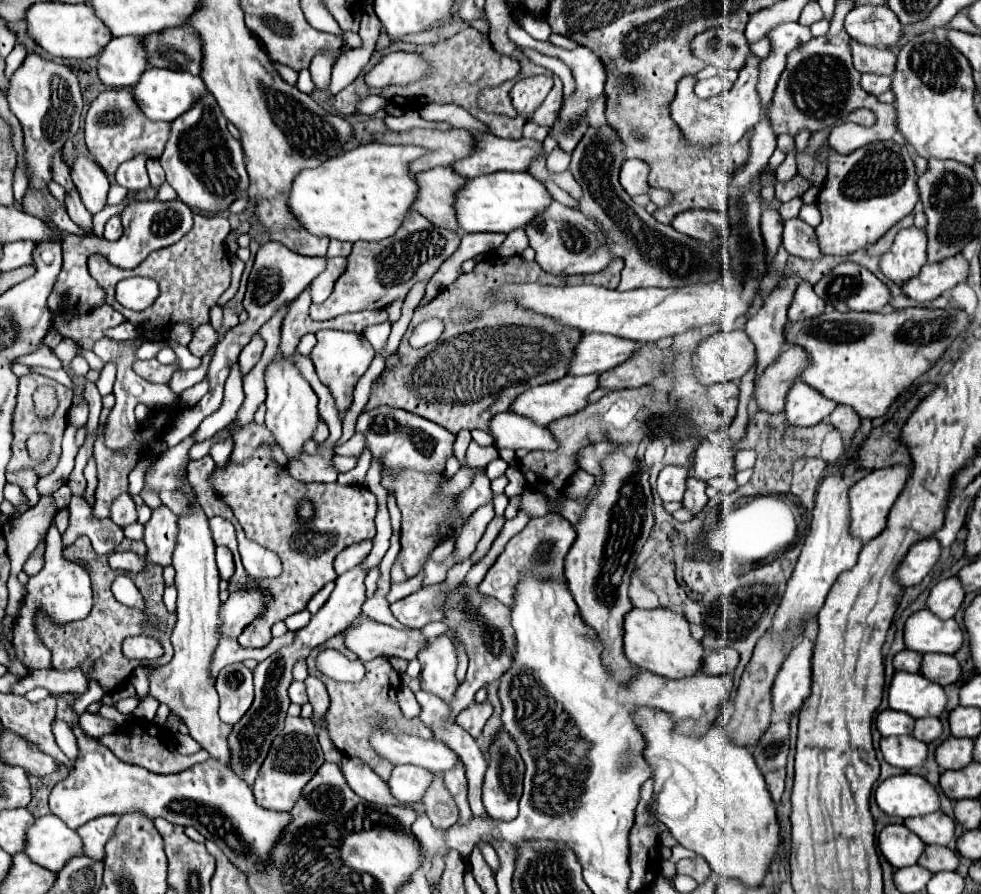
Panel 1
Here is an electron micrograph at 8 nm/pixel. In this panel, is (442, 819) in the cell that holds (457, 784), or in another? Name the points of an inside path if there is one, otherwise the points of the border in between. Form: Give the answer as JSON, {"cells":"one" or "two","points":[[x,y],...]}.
{"cells":"two","points":[[444,773],[445,786],[448,788],[448,791],[451,793],[452,799],[455,799],[455,802],[458,806],[458,811],[460,814],[458,823]]}

